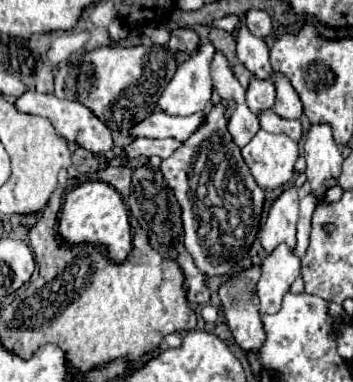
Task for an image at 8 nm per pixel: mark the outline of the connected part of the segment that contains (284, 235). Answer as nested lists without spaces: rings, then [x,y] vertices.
[[[289,187],[283,191],[281,197],[275,199],[265,227],[261,231],[261,243],[267,253],[271,253],[277,245],[285,243],[287,247],[295,247],[295,231],[299,219],[299,197],[297,189]]]

